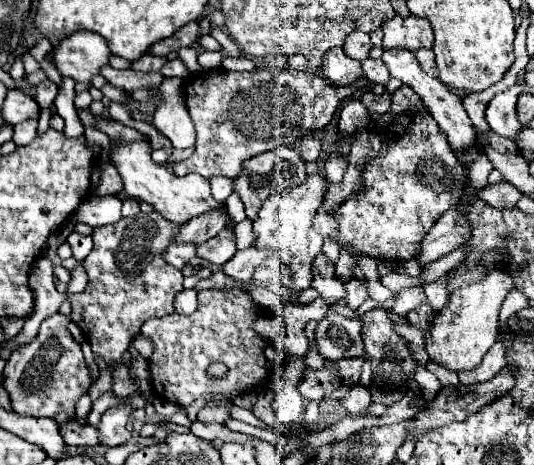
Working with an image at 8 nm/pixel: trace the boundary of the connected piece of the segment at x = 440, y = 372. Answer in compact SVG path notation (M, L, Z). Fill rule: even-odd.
M427 363L427 369L433 369L433 373L439 377L439 381L441 381L443 385L455 385L457 379L459 379L455 373L449 373L447 369L443 369L443 367L435 365L435 363Z

